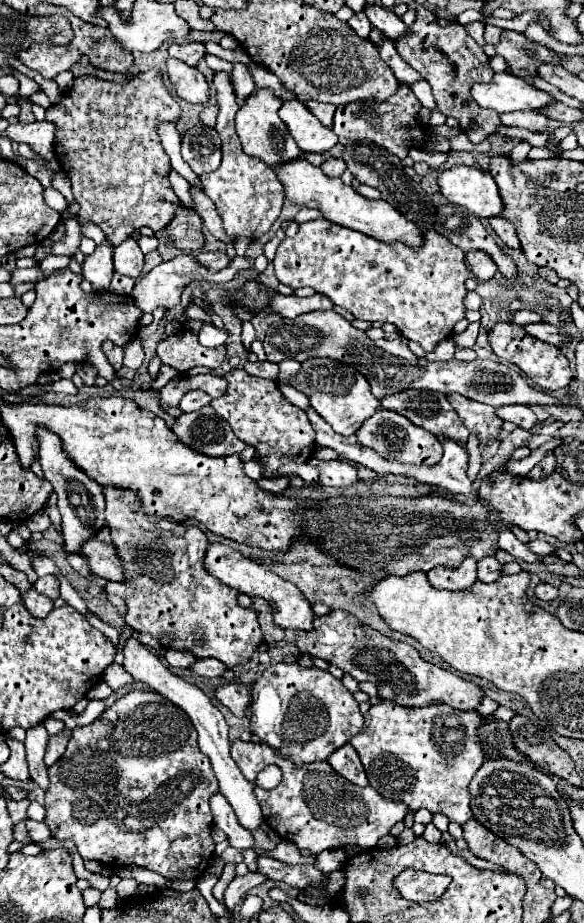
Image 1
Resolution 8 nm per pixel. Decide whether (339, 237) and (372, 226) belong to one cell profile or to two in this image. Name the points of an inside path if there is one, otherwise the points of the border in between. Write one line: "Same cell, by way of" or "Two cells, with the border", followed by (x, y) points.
Two cells, with the border (322, 217), (329, 220), (329, 222), (356, 230), (368, 237), (379, 240), (379, 242), (387, 244), (402, 242), (407, 246)

